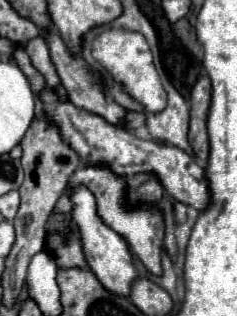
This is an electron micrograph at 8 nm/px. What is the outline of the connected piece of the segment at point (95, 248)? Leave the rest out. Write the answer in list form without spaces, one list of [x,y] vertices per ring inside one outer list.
[[[79,186],[71,194],[71,198],[75,202],[75,210],[71,212],[71,216],[73,216],[73,222],[81,230],[81,244],[83,244],[83,252],[85,252],[89,270],[93,270],[97,280],[107,290],[113,290],[113,294],[121,294],[121,296],[129,298],[129,282],[133,282],[133,278],[139,278],[139,274],[137,274],[137,268],[133,264],[133,256],[129,252],[125,240],[101,222],[101,218],[97,216],[97,210],[95,210],[95,206],[97,206],[95,196],[85,186]]]

